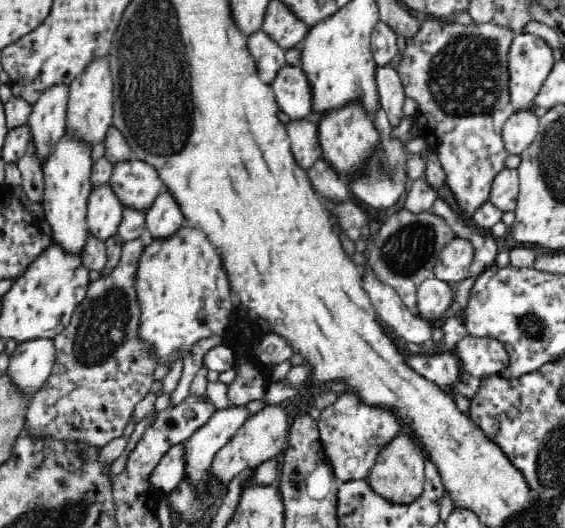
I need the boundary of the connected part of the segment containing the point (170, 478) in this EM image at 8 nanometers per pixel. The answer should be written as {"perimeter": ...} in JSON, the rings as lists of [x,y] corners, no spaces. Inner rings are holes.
{"perimeter":[[[181,443],[173,446],[163,456],[162,462],[153,471],[152,483],[155,487],[163,489],[166,494],[183,480],[185,468],[187,468],[186,444]]]}

